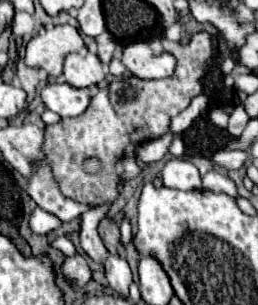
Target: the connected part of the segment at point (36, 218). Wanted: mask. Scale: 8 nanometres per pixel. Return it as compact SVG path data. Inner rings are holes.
M38 206L30 214L30 228L40 236L48 236L50 232L54 232L60 226L62 226L62 222L58 216L54 216L54 214L38 208Z

